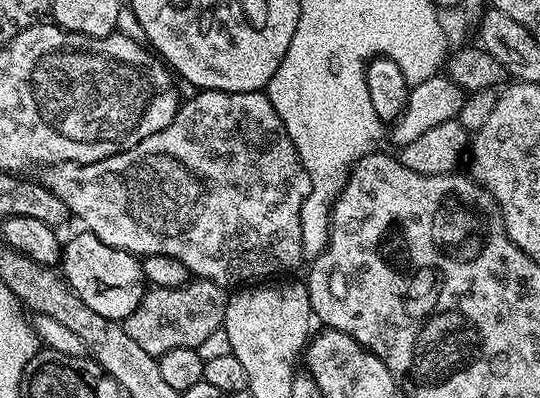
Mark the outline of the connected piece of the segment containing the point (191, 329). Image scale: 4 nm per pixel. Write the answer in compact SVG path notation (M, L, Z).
M195 278L176 289L150 287L140 305L136 305L133 313L125 319L124 326L128 337L132 337L144 353L155 357L168 353L168 349L197 348L200 341L223 330L227 298L227 288L207 279Z

